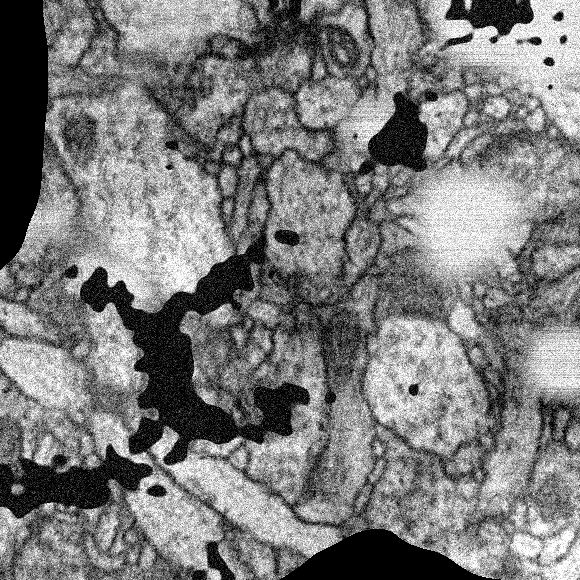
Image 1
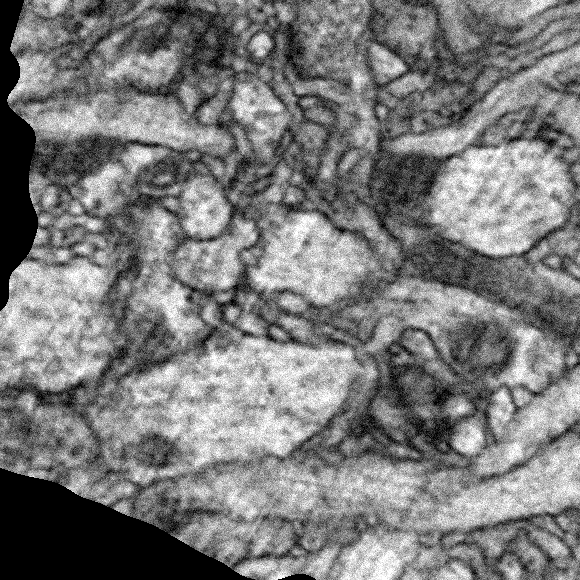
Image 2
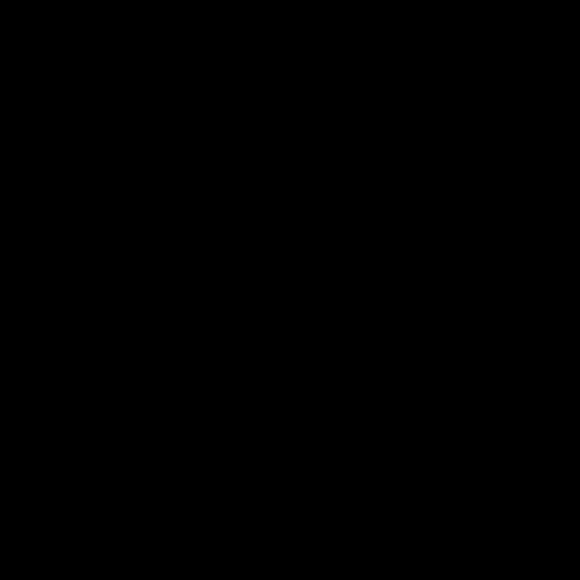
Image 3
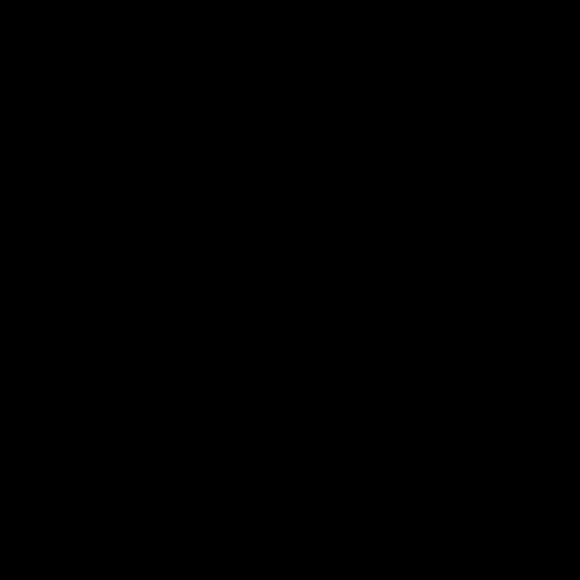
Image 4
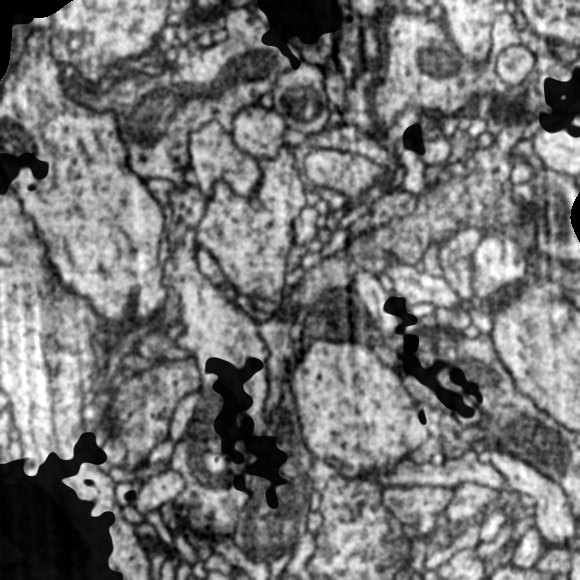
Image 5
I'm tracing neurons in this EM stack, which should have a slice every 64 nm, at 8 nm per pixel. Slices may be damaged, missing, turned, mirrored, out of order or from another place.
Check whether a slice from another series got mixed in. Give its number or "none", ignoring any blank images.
none

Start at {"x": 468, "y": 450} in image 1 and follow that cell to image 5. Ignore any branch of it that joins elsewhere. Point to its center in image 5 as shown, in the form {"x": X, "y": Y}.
{"x": 420, "y": 506}

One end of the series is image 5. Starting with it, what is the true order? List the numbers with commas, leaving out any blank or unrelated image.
5, 2, 1

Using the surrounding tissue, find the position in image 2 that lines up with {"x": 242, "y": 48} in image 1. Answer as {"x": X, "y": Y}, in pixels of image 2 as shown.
{"x": 129, "y": 270}

